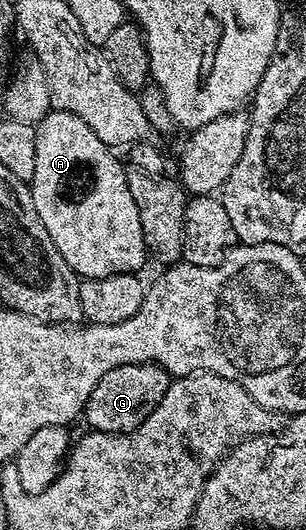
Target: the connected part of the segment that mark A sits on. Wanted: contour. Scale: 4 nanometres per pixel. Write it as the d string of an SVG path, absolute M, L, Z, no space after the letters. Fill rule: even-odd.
M51 109L50 113L44 116L44 120L40 120L34 127L34 131L36 132L36 172L28 185L32 192L32 200L36 204L36 212L44 224L44 228L48 228L48 236L52 236L52 244L56 244L56 252L60 252L60 256L64 256L64 260L68 260L70 267L82 280L141 271L141 266L148 262L148 255L144 244L144 232L140 228L140 212L136 208L136 200L132 200L132 192L128 192L127 167L118 163L118 158L114 155L117 153L111 147L106 146L104 140L100 140L100 136L96 136L96 132L92 132L92 128L88 128L88 124L84 124L84 120L80 120L80 116L72 116L72 112Z

